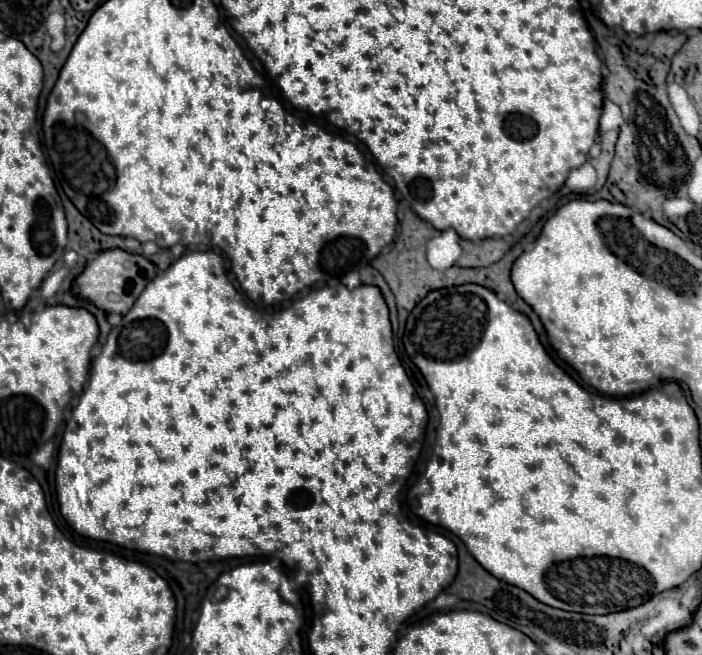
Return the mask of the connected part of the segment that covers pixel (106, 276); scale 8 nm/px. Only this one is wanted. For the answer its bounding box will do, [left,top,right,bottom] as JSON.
[73,248,157,316]

